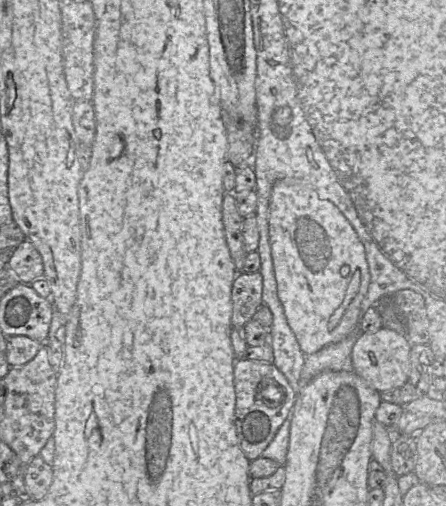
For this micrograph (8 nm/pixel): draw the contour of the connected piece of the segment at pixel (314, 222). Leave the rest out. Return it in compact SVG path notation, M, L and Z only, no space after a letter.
M277 183L273 186L270 196L269 240L273 268L277 282L278 297L283 305L288 324L294 332L304 355L312 355L330 344L339 342L353 333L359 332L358 326L362 317L362 302L368 290L370 274L364 246L360 241L355 229L344 214L339 210L339 208L332 202L320 198L317 191L310 185L297 183Z

